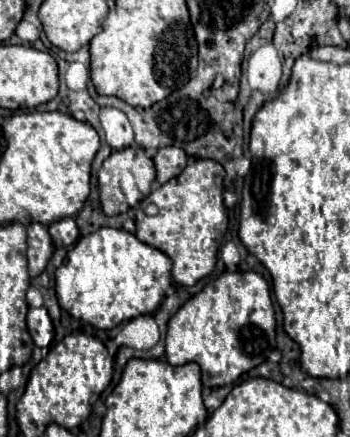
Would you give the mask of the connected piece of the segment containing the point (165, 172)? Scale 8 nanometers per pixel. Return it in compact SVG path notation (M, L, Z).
M162 147L154 157L154 165L158 171L156 181L162 185L184 171L184 167L188 165L188 155L180 147Z

